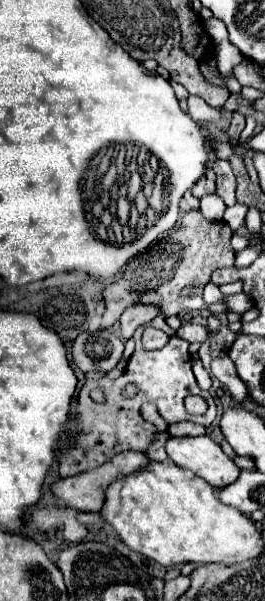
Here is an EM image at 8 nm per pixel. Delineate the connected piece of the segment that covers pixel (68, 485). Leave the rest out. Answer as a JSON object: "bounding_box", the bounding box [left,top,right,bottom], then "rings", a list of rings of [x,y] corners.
{"bounding_box":[51,452,149,512],"rings":[[[121,452],[97,468],[57,480],[51,486],[51,492],[55,498],[65,500],[69,508],[79,512],[99,512],[103,506],[103,488],[145,464],[149,464],[149,460],[143,452]]]}

